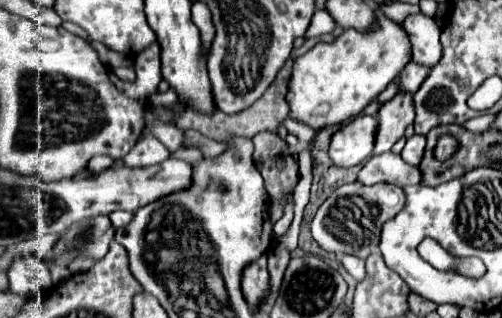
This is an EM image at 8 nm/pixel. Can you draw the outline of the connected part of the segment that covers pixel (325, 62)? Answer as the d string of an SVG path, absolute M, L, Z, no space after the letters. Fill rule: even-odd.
M382 16L378 20L376 30L368 30L368 32L344 30L332 42L318 42L306 54L302 54L294 60L292 78L288 84L290 114L296 120L310 124L314 130L318 130L322 126L330 126L330 124L342 124L342 122L358 116L370 100L374 100L394 78L398 78L400 70L410 60L412 60L412 46L410 46L410 38L408 38L408 32L404 30L402 22L394 22L388 16Z

